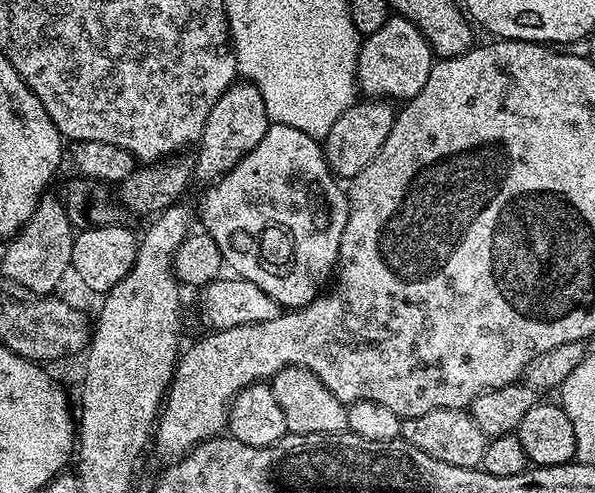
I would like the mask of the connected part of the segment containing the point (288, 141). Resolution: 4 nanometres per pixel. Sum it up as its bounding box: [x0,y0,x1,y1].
[197,123,349,310]

